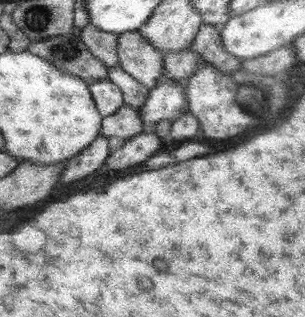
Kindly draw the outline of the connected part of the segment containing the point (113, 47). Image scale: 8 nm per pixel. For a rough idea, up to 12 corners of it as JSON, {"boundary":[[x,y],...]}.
{"boundary":[[90,23],[81,37],[107,68],[119,66],[119,34]]}

